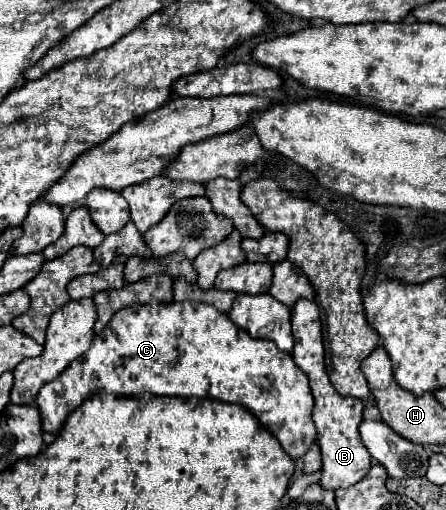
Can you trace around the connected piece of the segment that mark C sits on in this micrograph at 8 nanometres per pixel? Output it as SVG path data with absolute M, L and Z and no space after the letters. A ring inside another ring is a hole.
M145 303L131 305L123 311L117 311L107 323L107 327L95 335L87 353L83 353L67 371L57 379L47 383L37 395L37 407L41 411L43 431L59 433L67 415L79 407L91 393L105 391L115 395L181 395L181 397L213 397L219 401L231 401L247 407L281 443L281 447L295 459L303 457L311 443L317 437L315 423L311 419L313 395L309 389L307 375L293 363L291 353L279 351L269 339L253 339L231 323L229 315L215 311L215 307L205 303ZM169 361L175 361L175 367L169 367Z

